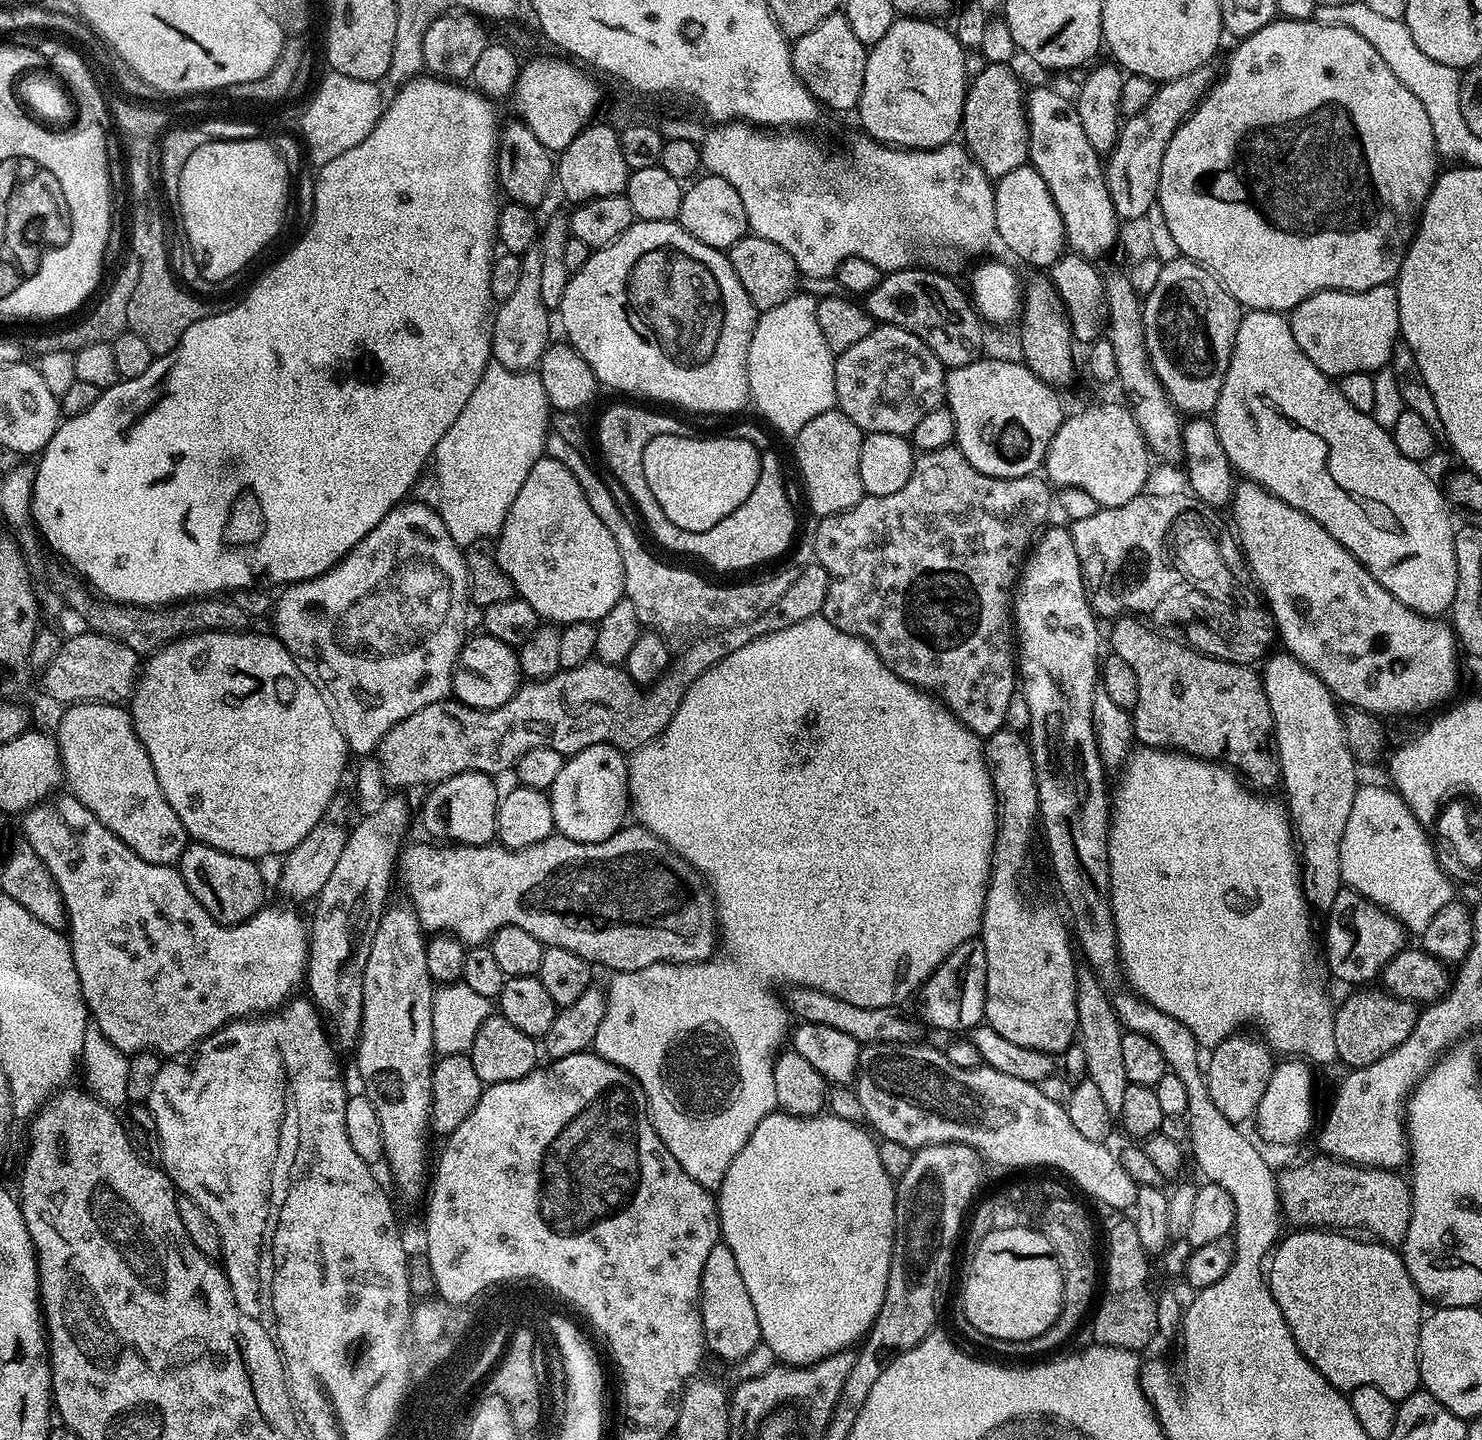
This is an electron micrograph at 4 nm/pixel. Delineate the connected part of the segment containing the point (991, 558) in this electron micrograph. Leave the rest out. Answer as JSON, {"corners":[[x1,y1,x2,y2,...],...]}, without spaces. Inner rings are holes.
{"corners":[[956,446,939,448,933,452,920,452,916,458,916,471,912,473,910,482,902,486,902,490,885,496,866,494,858,503,850,506,850,510,821,516,815,521,816,537,812,540,813,546,816,547,814,560,828,571,829,578,822,615,838,630,868,641,894,674,898,674,909,684,915,684,921,690,931,690,938,694,939,699,952,709,955,716,971,732,975,732,981,738,993,736,995,732,1005,727,1007,706,1010,704,1011,696,1018,692,1018,660,1014,655,1014,600,1012,595,1018,583,1022,565,1033,547,1034,537,1045,527,1044,519,1047,518,1051,508,1054,508,1054,492,1043,475,1033,474,1003,480,994,478,990,474,982,474,982,470,974,467]]}

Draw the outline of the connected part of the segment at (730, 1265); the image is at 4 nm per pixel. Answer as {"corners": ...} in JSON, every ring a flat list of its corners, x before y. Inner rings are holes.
{"corners":[[718,1243,706,1258,706,1266,702,1266,700,1279,700,1317,704,1327,704,1342,709,1353,721,1356,731,1362,740,1361,762,1343,760,1327,758,1326,758,1313,754,1311,754,1302,750,1302,750,1293,746,1291,746,1282,738,1270,738,1261,734,1258,734,1250,726,1243]]}

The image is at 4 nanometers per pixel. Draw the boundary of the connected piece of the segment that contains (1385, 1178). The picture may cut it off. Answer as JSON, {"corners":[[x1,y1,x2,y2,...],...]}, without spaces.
{"corners":[[1316,1154,1313,1160,1308,1160,1305,1164,1296,1164,1293,1168,1288,1168,1278,1176,1279,1189,1279,1206,1282,1209,1282,1216,1285,1221,1288,1220,1292,1226,1303,1226,1308,1230,1356,1230,1352,1228,1361,1228,1364,1232,1369,1232,1369,1237,1375,1238,1379,1243,1389,1246,1403,1245,1408,1239,1408,1231,1410,1230,1410,1218,1412,1217,1412,1189,1409,1181,1400,1177,1401,1173,1396,1170,1387,1168,1365,1168,1363,1164,1350,1164,1346,1160,1337,1160,1327,1154]]}

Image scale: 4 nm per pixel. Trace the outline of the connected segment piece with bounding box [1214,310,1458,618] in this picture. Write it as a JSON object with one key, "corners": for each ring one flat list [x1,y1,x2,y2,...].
{"corners":[[1255,310,1245,311,1241,315,1238,334,1232,347,1230,366,1224,382,1220,391,1220,403,1214,412,1214,423,1218,430,1218,438,1222,442,1222,450,1226,450,1226,458,1231,462,1233,469,1239,475,1241,472,1244,475,1241,477,1247,478,1251,483,1260,484,1267,492,1272,492,1278,498,1282,498,1282,502,1294,506,1294,510,1302,510,1307,516,1317,520,1337,542,1346,546,1346,550,1350,550,1350,554,1354,554,1356,561,1363,568,1367,568,1368,573,1381,586,1390,590,1390,594,1394,594,1394,598,1398,598,1398,602,1410,606,1415,612,1421,612,1423,616,1443,617,1454,602,1458,566,1454,554,1456,533,1454,523,1452,524,1451,514,1453,515,1453,513,1450,511,1450,505,1441,485,1439,483,1436,485,1428,477,1428,472,1424,469,1427,467,1421,461,1406,458,1406,454,1402,454,1402,450,1398,450,1389,429,1378,426,1378,422,1371,414,1362,410,1354,410,1354,406,1350,406,1350,402,1346,402,1346,398,1342,398,1333,377,1318,370,1318,366,1314,366,1314,362,1310,362,1310,358,1306,358,1306,354,1302,354,1302,346,1298,346,1298,342,1294,342,1292,326,1287,315]]}

